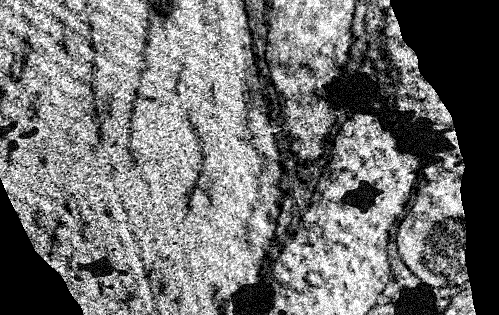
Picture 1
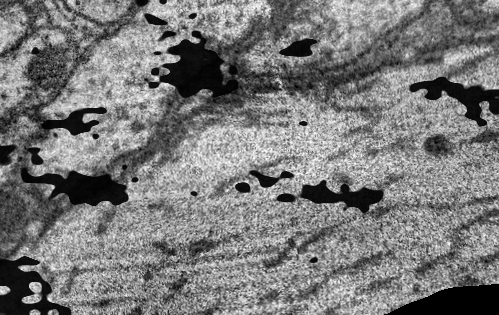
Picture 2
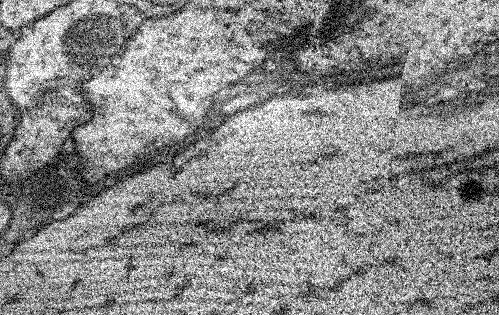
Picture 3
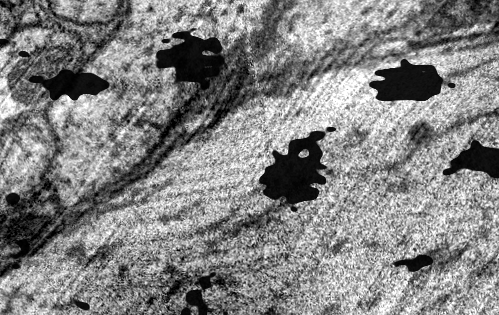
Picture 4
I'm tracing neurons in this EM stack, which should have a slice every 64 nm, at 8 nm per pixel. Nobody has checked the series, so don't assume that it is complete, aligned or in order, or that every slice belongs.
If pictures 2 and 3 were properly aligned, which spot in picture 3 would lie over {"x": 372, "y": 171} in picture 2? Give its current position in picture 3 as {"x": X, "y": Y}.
{"x": 403, "y": 212}

